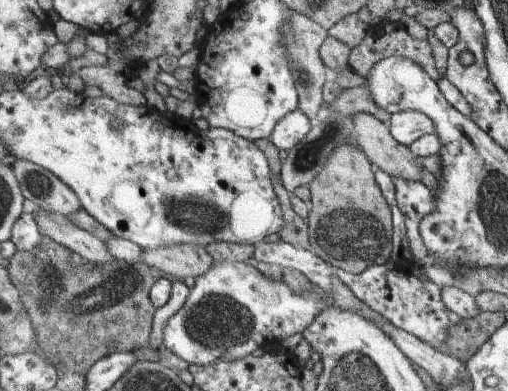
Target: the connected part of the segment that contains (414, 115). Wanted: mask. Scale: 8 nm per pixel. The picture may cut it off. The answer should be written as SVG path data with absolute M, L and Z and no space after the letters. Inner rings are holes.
M409 110L391 116L390 130L394 138L410 147L421 136L438 133L437 124L426 113Z

